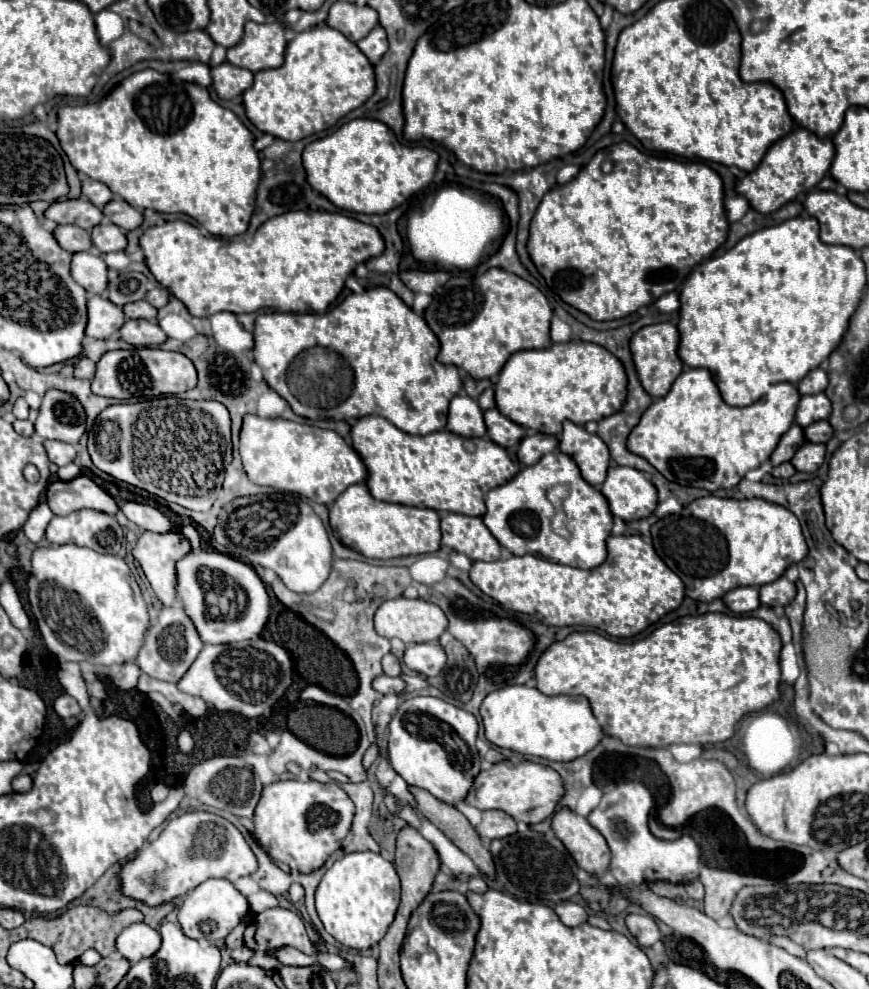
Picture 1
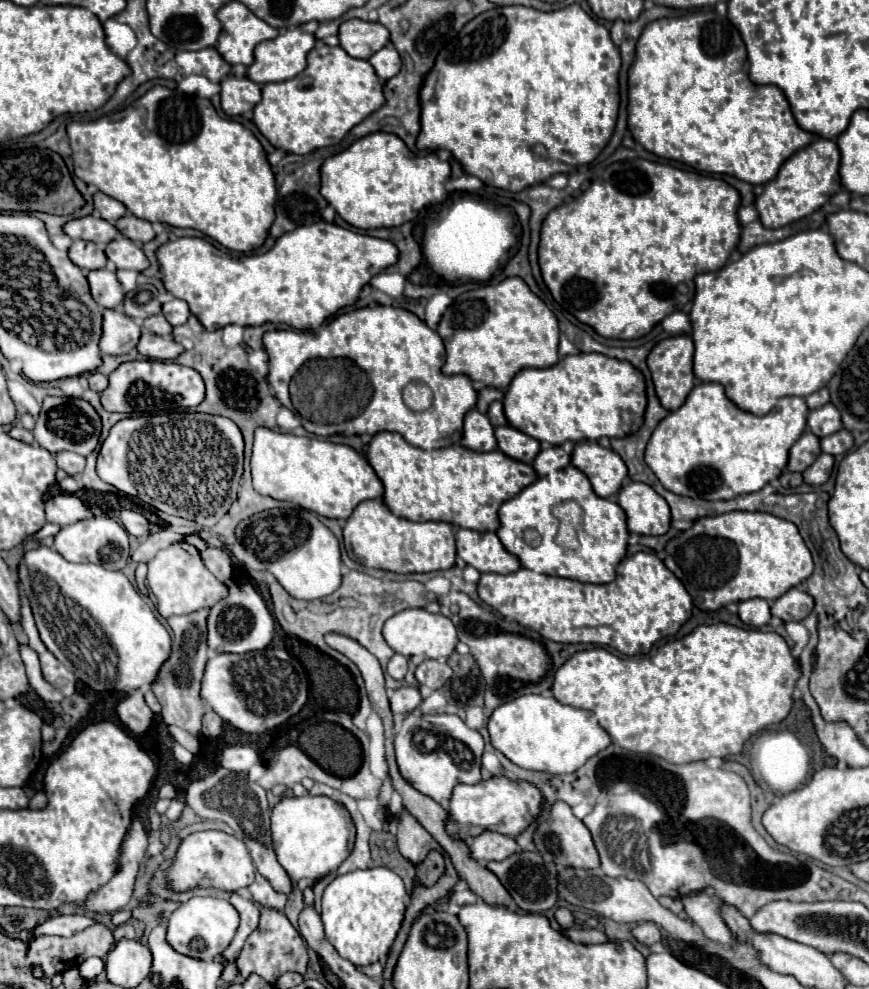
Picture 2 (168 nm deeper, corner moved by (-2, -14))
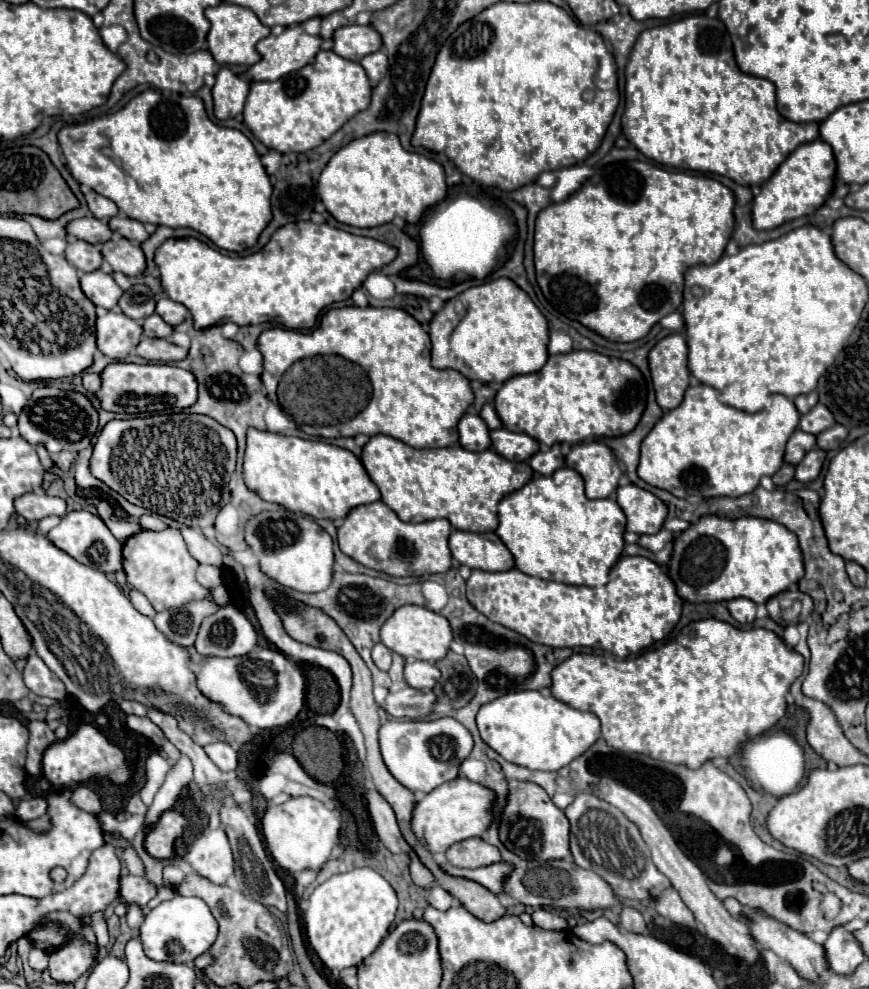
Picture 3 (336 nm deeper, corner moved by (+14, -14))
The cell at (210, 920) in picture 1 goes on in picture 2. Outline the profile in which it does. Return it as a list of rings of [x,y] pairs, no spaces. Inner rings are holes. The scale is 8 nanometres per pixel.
[[[212,896],[190,898],[188,902],[180,904],[178,910],[174,910],[170,914],[168,930],[166,930],[166,942],[176,952],[180,952],[184,956],[198,958],[198,960],[214,960],[232,942],[232,938],[238,930],[238,922],[240,922],[240,916],[228,900],[212,898]]]

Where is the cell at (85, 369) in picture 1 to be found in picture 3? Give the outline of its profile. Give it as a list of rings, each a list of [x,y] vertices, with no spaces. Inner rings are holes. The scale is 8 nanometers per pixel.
[[[82,374],[82,386],[88,390],[88,392],[92,392],[92,394],[96,394],[98,392],[98,388],[100,388],[100,376],[98,374]]]

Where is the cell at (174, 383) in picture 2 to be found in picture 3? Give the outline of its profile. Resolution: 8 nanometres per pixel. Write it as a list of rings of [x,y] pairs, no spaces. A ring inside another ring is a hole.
[[[112,362],[100,374],[102,388],[96,398],[104,410],[126,414],[154,414],[166,410],[182,410],[196,402],[196,378],[192,372],[168,364],[128,364]]]

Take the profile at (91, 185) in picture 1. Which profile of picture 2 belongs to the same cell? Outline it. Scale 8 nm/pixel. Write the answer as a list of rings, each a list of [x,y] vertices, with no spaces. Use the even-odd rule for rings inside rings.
[[[96,192],[96,194],[94,194],[94,208],[96,208],[96,212],[98,212],[104,220],[108,220],[108,222],[112,222],[112,224],[128,212],[128,208],[126,208],[122,202],[118,202],[118,200],[102,194],[102,192]]]

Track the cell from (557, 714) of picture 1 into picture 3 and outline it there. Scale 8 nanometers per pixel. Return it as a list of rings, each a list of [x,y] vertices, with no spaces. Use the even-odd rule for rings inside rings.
[[[538,690],[504,694],[484,704],[476,716],[476,724],[482,740],[504,760],[544,772],[568,766],[600,738],[600,720],[592,712],[574,710],[548,692]]]

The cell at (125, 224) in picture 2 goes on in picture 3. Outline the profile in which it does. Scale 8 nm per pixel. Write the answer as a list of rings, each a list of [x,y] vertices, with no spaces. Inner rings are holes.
[[[118,214],[112,220],[108,220],[108,228],[112,232],[128,238],[128,240],[136,240],[138,244],[148,238],[148,232],[144,230],[144,224],[138,222],[138,220],[132,220],[132,218],[124,216],[124,214]]]

